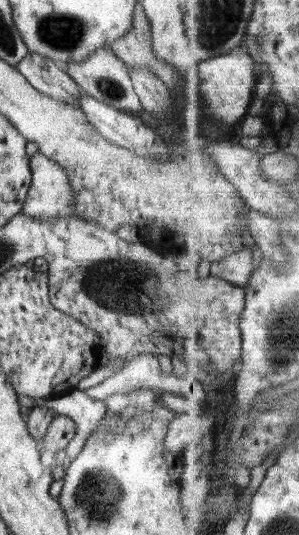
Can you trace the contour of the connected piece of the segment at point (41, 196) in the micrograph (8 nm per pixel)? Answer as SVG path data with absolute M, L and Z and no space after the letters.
M38 151L30 157L30 169L32 180L22 212L37 220L75 214L73 186L63 168Z

